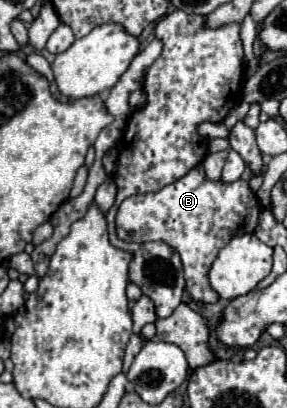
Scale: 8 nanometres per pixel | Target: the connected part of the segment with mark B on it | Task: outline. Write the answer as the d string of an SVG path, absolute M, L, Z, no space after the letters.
M197 166L159 192L125 198L117 210L115 226L117 236L125 242L147 242L147 236L153 236L153 240L163 240L175 248L183 260L187 292L193 300L211 304L219 300L207 282L211 262L233 234L249 234L255 230L259 210L259 202L245 180L239 178L229 184L213 182L207 180L203 168Z

